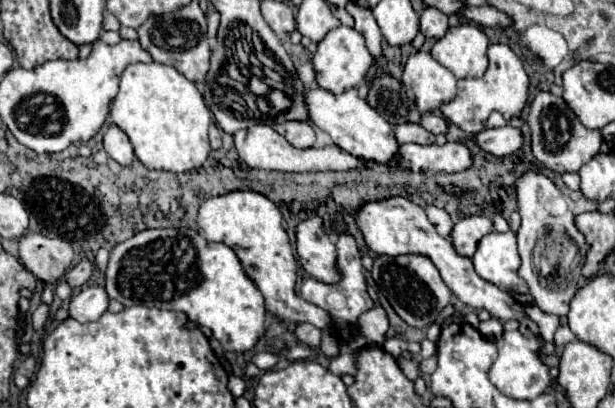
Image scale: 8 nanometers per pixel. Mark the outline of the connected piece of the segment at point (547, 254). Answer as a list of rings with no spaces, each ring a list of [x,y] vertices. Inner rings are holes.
[[[527,172],[517,180],[517,204],[521,212],[521,226],[517,230],[521,256],[519,276],[527,282],[535,304],[543,312],[565,316],[569,312],[569,300],[577,290],[577,280],[587,250],[583,234],[573,224],[573,200],[545,174]]]

